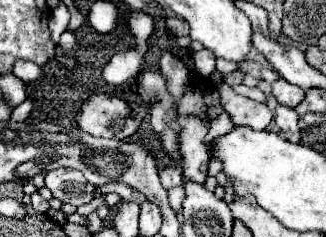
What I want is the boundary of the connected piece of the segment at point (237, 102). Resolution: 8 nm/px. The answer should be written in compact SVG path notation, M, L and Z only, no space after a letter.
M223 85L219 93L221 93L221 107L229 113L235 125L247 125L251 129L263 131L271 123L273 115L265 103L257 103L243 95L237 95L231 91L229 85Z

